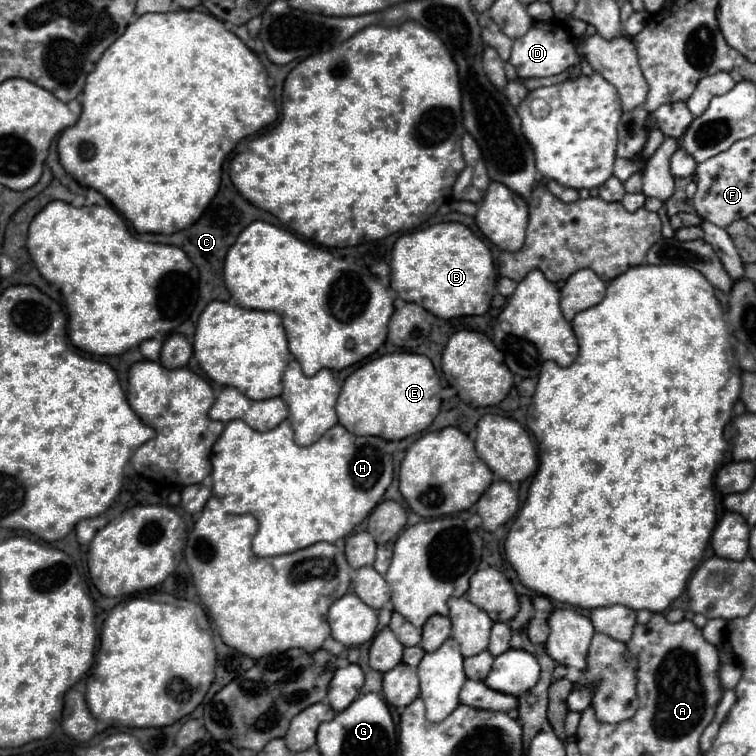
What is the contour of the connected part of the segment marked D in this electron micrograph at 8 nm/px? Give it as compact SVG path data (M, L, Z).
M535 22L525 36L513 42L509 62L517 68L519 78L547 78L547 76L561 74L565 70L569 70L569 78L581 76L581 62L579 62L579 56L575 54L573 38L557 22Z

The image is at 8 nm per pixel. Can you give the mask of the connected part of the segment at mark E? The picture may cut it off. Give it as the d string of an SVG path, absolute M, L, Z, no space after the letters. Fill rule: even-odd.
M395 352L359 366L343 384L337 400L339 424L359 436L403 440L431 426L441 406L439 376L427 356Z

